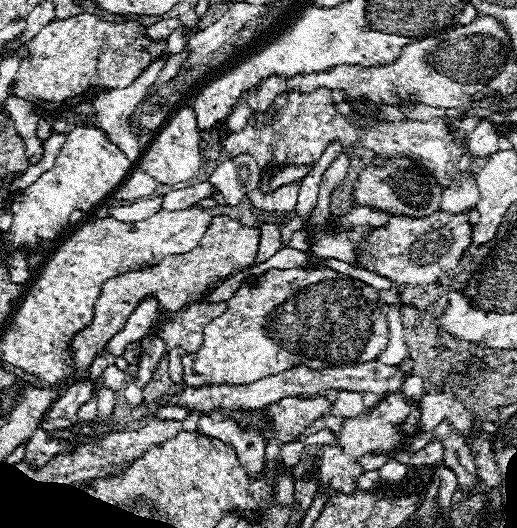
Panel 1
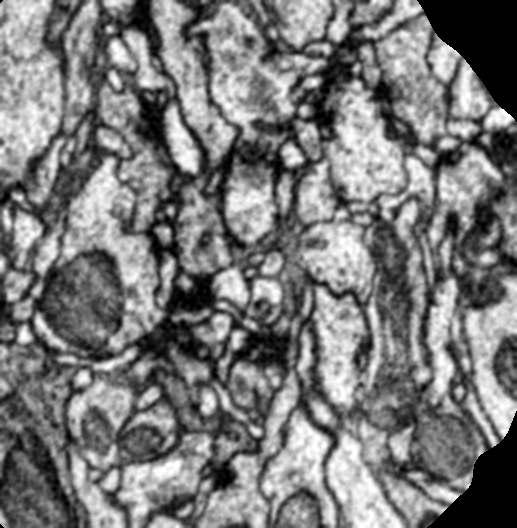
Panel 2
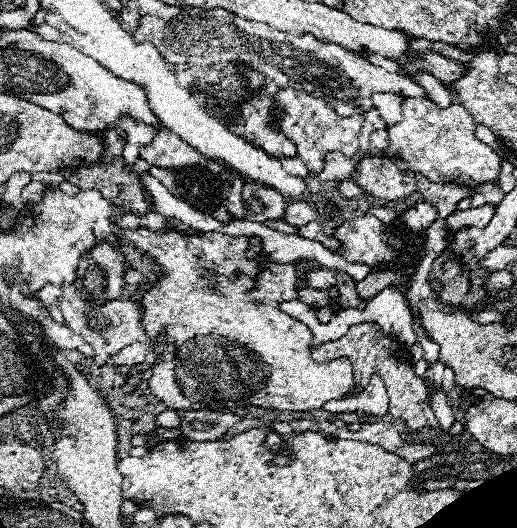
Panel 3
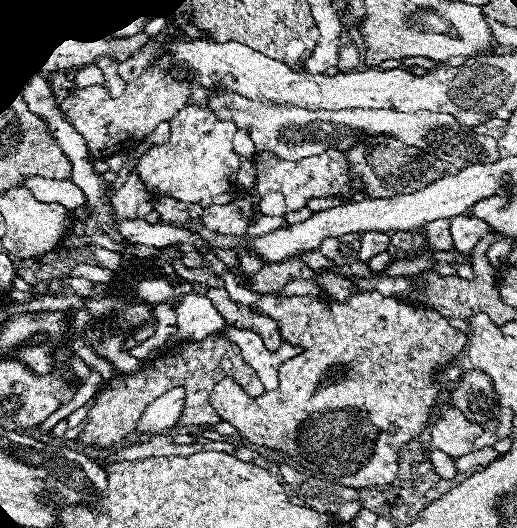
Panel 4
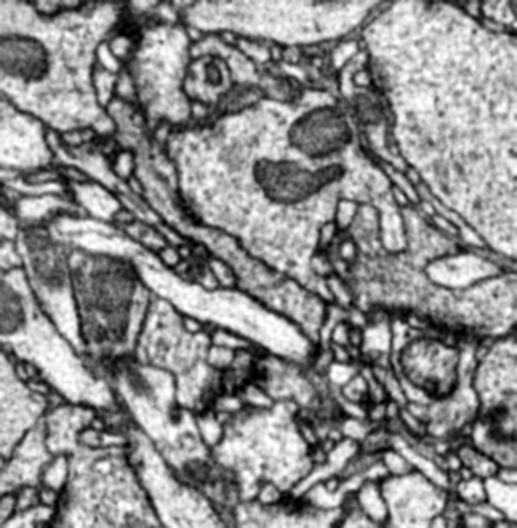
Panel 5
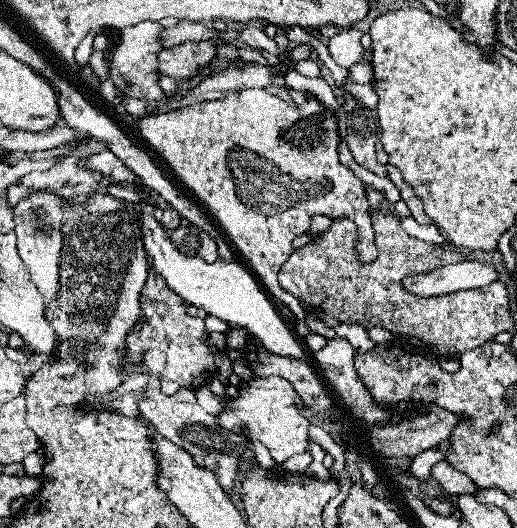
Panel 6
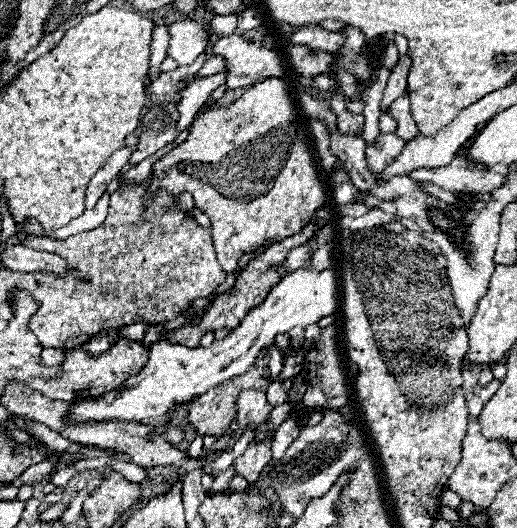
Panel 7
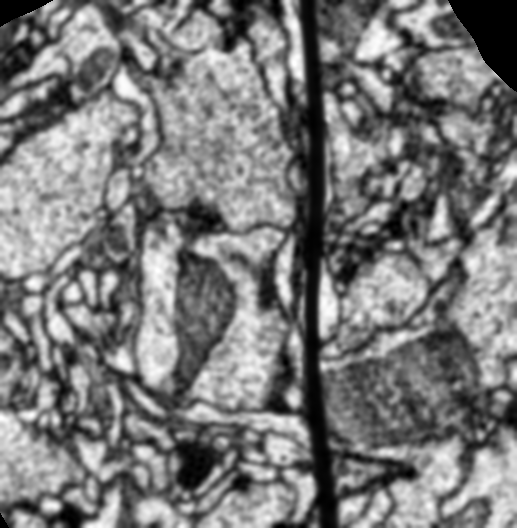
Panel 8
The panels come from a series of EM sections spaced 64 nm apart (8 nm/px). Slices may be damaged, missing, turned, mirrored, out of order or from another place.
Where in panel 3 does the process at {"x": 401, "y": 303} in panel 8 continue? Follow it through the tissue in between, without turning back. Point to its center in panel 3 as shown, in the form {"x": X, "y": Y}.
{"x": 315, "y": 129}

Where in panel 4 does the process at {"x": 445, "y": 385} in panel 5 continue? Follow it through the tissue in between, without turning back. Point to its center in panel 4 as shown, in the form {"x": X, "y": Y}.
{"x": 147, "y": 329}

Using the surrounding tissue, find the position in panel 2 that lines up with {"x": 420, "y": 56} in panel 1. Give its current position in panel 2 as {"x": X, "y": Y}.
{"x": 255, "y": 508}

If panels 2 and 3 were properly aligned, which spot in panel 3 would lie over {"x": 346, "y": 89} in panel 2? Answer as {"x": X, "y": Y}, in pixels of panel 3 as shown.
{"x": 496, "y": 173}

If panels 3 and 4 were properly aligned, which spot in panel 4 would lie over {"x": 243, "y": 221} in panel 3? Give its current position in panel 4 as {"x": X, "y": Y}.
{"x": 353, "y": 271}

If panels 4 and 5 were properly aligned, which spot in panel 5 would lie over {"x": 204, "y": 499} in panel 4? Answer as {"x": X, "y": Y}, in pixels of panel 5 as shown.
{"x": 467, "y": 162}

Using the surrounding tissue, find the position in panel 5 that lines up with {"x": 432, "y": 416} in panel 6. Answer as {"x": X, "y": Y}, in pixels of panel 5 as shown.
{"x": 462, "y": 401}

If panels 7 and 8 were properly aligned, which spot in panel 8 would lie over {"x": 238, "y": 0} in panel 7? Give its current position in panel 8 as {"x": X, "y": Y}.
{"x": 54, "y": 363}

